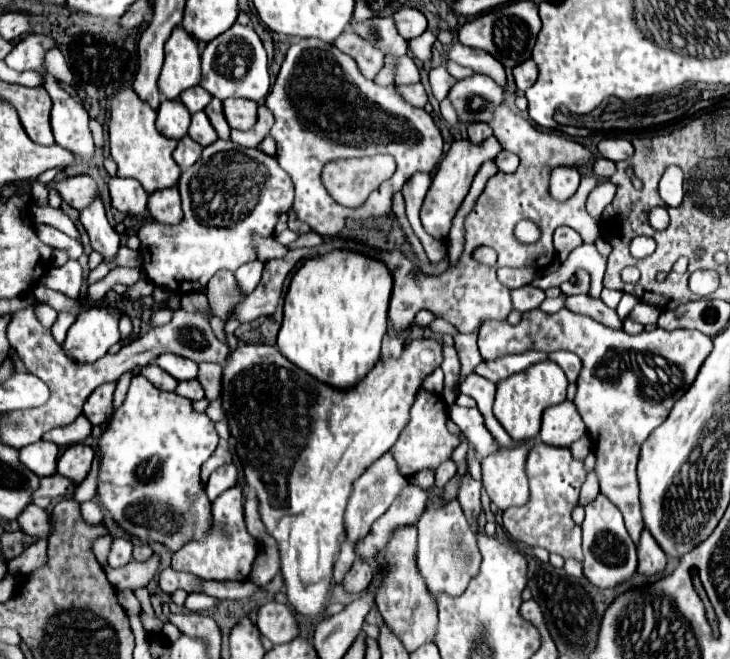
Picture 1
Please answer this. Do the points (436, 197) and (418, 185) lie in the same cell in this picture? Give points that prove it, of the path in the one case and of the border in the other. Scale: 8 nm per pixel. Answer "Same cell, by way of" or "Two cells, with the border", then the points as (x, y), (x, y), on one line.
Two cells, with the border (422, 223), (420, 219), (420, 211), (422, 210), (422, 207), (424, 205), (424, 199), (426, 198), (427, 192), (431, 187), (433, 174)

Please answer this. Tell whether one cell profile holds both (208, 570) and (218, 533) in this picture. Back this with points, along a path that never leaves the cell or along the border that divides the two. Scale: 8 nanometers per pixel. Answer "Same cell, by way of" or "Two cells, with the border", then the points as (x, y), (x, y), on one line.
Same cell, by way of (213, 552)

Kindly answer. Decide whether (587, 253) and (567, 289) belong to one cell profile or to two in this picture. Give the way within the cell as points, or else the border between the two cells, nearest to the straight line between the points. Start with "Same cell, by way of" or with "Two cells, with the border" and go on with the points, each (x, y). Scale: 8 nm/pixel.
Two cells, with the border (560, 287), (560, 285), (563, 282), (570, 280), (579, 271), (579, 269), (585, 269), (587, 272), (589, 272), (589, 274), (591, 275), (591, 282)

